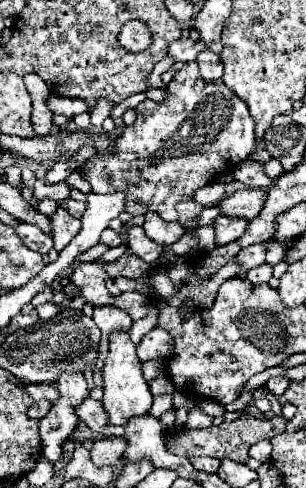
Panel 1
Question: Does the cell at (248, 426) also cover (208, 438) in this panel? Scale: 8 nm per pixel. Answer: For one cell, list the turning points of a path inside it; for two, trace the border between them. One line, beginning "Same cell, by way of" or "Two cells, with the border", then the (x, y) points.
Same cell, by way of (228, 435)

